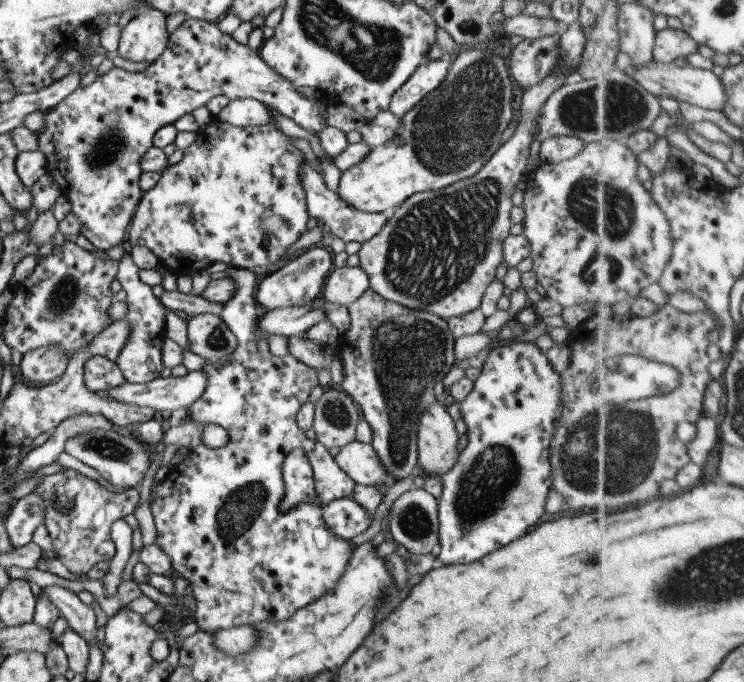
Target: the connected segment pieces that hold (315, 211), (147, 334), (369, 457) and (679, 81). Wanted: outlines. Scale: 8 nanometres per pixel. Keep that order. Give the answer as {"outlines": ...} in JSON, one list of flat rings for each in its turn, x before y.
{"outlines":[[[306,162,301,171,301,184,306,194,307,214,309,218,320,220,324,227,332,233,334,238,343,240,344,243,356,241,359,243,371,240,386,225,387,218,384,213,366,213,348,205,336,191,326,187,323,176,314,171]],[[129,249,119,261,116,279,120,281,122,289,128,295,125,301,128,305,128,314,124,316,123,320,128,326,129,336,115,364,126,381,141,383,154,381,161,376,161,372,165,368,161,351,167,340,165,319,168,310,154,296,153,288,140,281,139,269,131,260]],[[353,441,343,447,336,457,334,456,334,461,354,483,369,486,375,484,389,486,393,483,393,479,387,476,382,467,372,444]],[[652,60,646,66,640,66,640,68,635,69,631,67,629,73,642,86,645,86,650,92,653,92,660,98,674,98,679,102,689,102,690,104,715,111,723,111,726,104,728,104,728,91,725,87,724,78,718,76,712,69,696,68,690,64,680,67,676,62,660,64,656,60]]]}

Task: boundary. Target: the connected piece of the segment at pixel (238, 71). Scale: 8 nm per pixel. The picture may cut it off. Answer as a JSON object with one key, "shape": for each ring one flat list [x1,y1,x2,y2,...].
{"shape":[[187,19,173,34,169,36,169,42,165,52,152,63,146,70,146,72,127,72,126,70,113,67,106,75,98,75,96,80,90,84,90,86,80,86,76,88,72,94,67,98,60,101,57,106,45,111,44,114,44,126,34,132,38,137,38,149,44,154,46,160,47,174,58,184,61,193,70,202,70,215,69,217,75,218,79,222,80,233,86,237,90,243,92,243,97,250,107,251,114,246,126,244,127,230,134,217,136,208,142,199,143,192,140,189,139,182,140,177,143,174,140,167,144,154,153,147,153,137,155,133,164,126,174,125,182,116,192,113,199,107,207,106,208,102,215,96,223,95,226,98,232,100,250,98,264,104,267,108,277,111,280,115,291,119,295,124,298,124,301,128,308,131,314,131,320,133,325,130,326,123,326,108,322,106,320,100,314,102,314,100,308,100,306,96,303,96,298,92,297,87,291,84,288,80,285,80,282,76,279,76,262,58,259,56,259,52,256,49,250,49,248,45,238,43,232,36,224,34,218,28,215,23,197,19]]}

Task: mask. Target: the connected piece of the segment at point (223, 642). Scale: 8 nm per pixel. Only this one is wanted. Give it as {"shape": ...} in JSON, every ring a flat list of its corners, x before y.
{"shape":[[243,625,226,631,215,632,214,645,231,656,243,655,250,651,259,640,254,625]]}

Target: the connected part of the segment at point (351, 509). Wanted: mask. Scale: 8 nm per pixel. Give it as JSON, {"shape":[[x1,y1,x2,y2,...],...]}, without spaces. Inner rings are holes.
{"shape":[[350,497,321,506,320,511,333,536,344,541,350,541,371,526,372,518]]}

